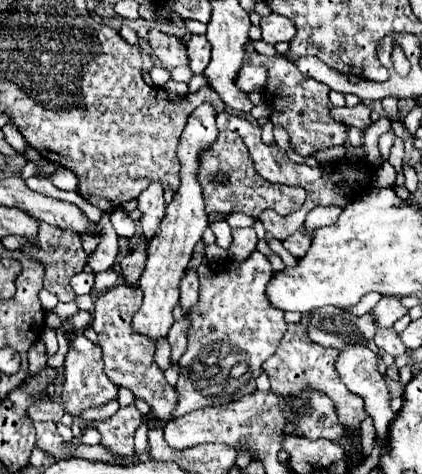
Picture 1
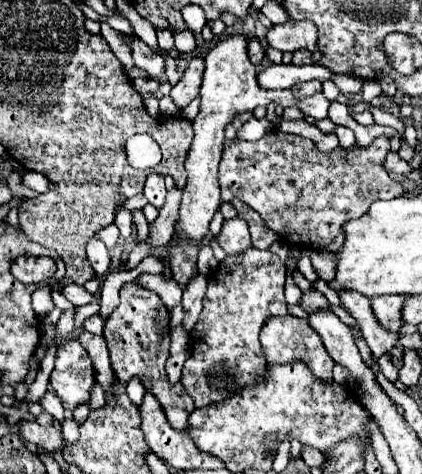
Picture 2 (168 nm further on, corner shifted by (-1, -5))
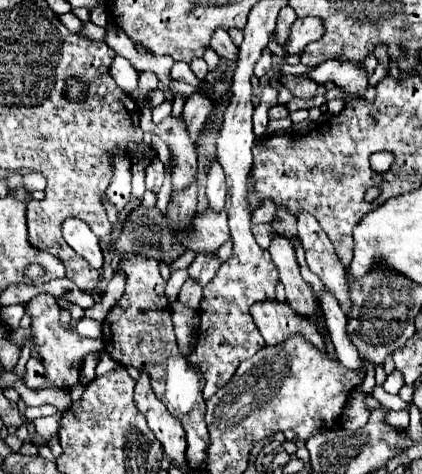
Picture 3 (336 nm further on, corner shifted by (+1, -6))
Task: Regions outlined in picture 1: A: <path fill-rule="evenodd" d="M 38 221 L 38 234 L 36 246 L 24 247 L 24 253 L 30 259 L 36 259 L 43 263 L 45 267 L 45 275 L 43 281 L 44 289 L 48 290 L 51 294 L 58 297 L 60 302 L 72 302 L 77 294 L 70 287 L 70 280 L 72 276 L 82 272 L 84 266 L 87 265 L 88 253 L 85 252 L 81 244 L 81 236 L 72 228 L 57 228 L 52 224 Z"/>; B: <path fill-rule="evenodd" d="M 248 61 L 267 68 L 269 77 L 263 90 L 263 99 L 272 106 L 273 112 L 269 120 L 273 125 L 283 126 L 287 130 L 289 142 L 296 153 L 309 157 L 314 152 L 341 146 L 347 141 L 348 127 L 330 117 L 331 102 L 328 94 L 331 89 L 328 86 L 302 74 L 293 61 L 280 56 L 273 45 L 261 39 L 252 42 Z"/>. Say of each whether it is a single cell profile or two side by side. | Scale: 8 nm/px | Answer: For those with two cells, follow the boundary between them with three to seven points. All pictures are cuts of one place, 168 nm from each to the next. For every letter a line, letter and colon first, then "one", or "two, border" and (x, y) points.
A: one
B: two, border (251, 50), (257, 50), (264, 55), (279, 56)

